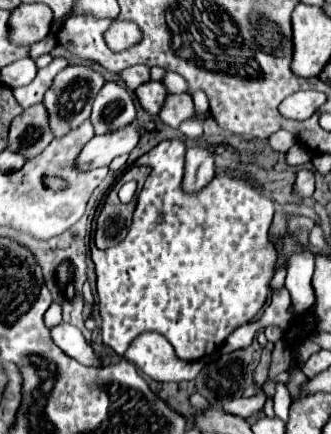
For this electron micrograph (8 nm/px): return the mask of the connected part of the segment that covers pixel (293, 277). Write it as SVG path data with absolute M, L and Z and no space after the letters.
M309 250L293 254L287 262L285 288L291 292L291 300L295 304L295 314L297 316L307 312L311 308L311 304L315 302L315 292L307 290L311 286L313 262L315 262L315 256Z

